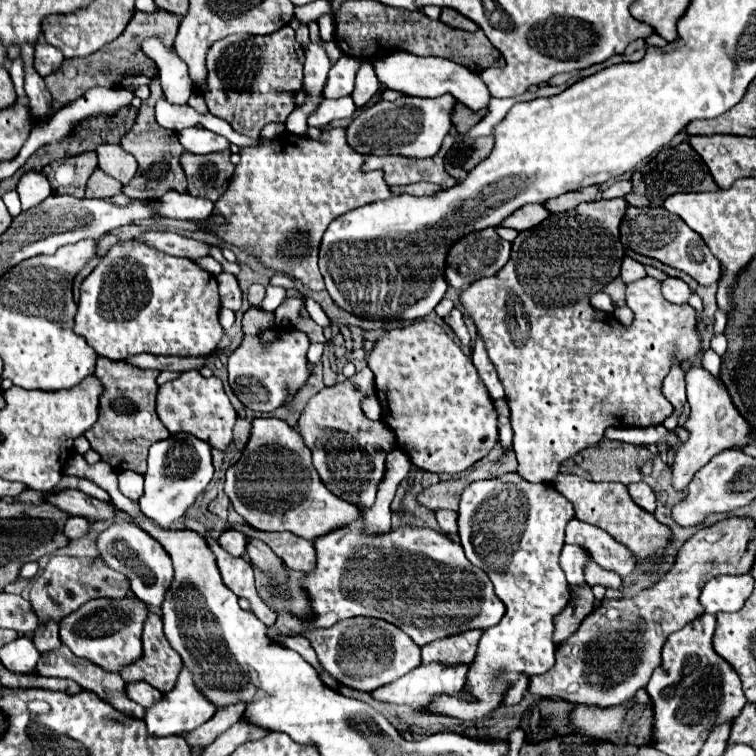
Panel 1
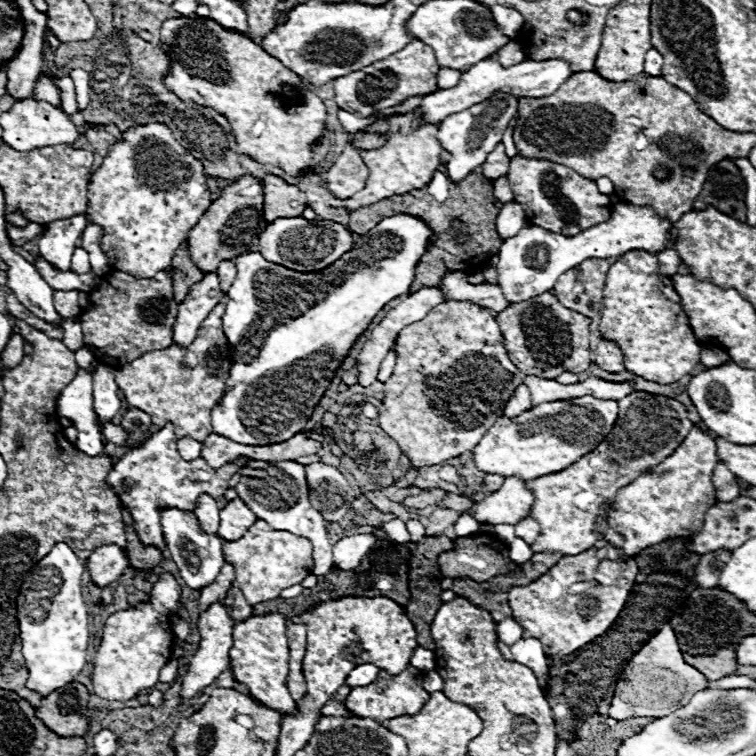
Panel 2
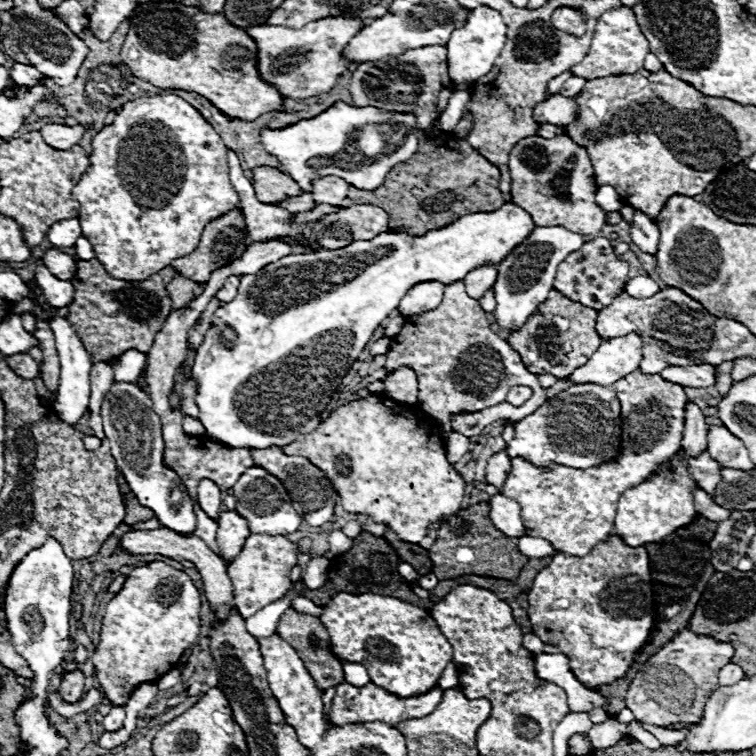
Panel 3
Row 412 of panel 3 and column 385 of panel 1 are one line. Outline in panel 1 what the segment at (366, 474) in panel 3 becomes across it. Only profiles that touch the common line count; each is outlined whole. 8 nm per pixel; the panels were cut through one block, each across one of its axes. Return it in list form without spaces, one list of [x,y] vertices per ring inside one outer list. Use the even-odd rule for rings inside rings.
[[[412,322],[386,330],[368,354],[368,368],[374,372],[376,396],[382,406],[382,422],[394,432],[396,448],[408,454],[410,462],[426,472],[458,474],[482,460],[498,442],[498,412],[480,380],[470,356],[436,322]]]

